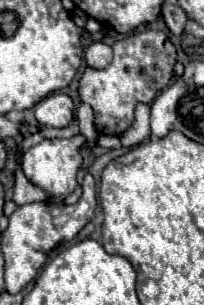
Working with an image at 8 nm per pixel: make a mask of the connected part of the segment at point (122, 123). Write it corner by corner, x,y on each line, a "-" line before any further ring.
156,29
132,33
114,43
114,59
106,69
86,69
80,79
80,99
94,109
100,135
122,135
134,121
138,103
152,103
174,77
176,49
170,39

